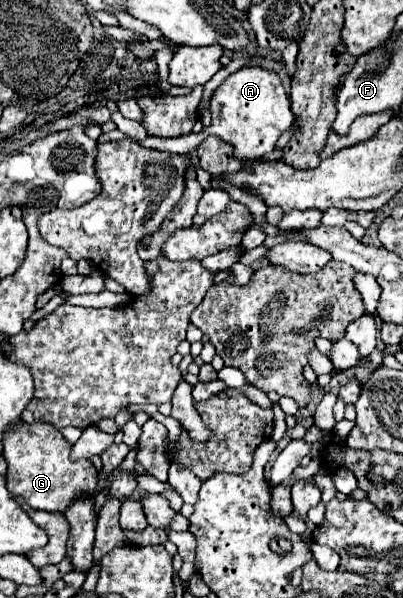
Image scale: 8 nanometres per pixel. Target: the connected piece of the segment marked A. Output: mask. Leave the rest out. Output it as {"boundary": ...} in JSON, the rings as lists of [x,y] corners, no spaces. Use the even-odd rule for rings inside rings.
{"boundary":[[[243,67],[237,73],[229,75],[217,91],[211,95],[211,127],[203,129],[201,133],[191,133],[187,136],[174,138],[160,138],[149,136],[137,142],[150,149],[170,152],[175,154],[187,154],[197,149],[207,135],[217,135],[225,143],[231,143],[235,147],[237,159],[259,159],[265,153],[271,153],[275,149],[277,137],[287,131],[295,117],[291,113],[289,97],[281,85],[281,79],[277,73],[267,71],[263,67]]]}

